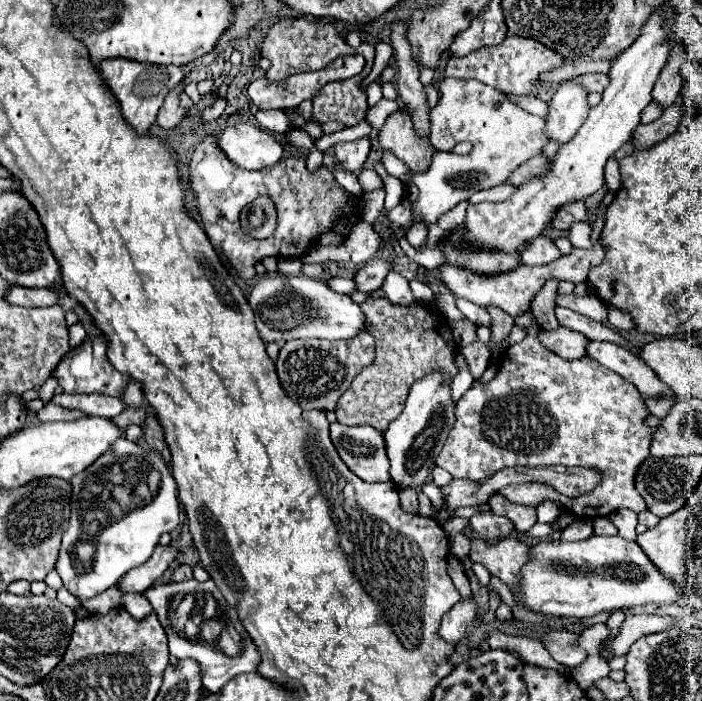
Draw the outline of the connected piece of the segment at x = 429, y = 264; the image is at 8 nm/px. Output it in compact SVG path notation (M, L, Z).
M401 239L399 241L399 245L401 245L401 249L405 251L405 255L409 257L409 259L413 259L417 265L421 265L421 267L427 267L427 269L439 269L439 267L443 267L443 265L449 265L449 261L443 257L443 253L439 251L439 249L423 249L423 251L417 251L413 245L409 245L409 241L407 239Z

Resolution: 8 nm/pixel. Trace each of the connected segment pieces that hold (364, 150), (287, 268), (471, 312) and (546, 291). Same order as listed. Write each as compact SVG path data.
M357 139L351 143L337 143L335 145L335 157L347 171L359 171L363 169L363 163L369 153L369 139Z
M279 259L277 271L285 277L299 276L302 274L302 266L300 259Z
M461 297L455 299L455 305L457 305L457 309L459 309L467 319L471 319L473 323L491 327L491 317L489 317L489 313L487 313L483 307L479 307L479 305L475 305L475 303L467 301L467 299L461 299Z
M549 279L543 285L543 289L537 293L537 297L531 305L531 313L537 317L537 323L545 331L559 327L559 323L555 319L555 289L557 289L557 285L559 285L557 279Z

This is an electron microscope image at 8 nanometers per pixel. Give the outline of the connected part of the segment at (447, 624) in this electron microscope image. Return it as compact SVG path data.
M461 599L447 615L443 615L439 635L445 641L457 645L465 637L467 629L475 623L475 615L477 615L475 601L473 599L467 599L467 601Z

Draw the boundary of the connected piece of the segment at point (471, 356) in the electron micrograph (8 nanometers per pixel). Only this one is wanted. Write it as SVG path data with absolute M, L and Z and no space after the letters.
M477 341L473 345L465 345L463 347L463 355L465 355L467 363L469 363L469 369L471 369L473 377L479 379L485 373L487 365L489 365L489 357L491 357L491 351L489 351L487 343Z

